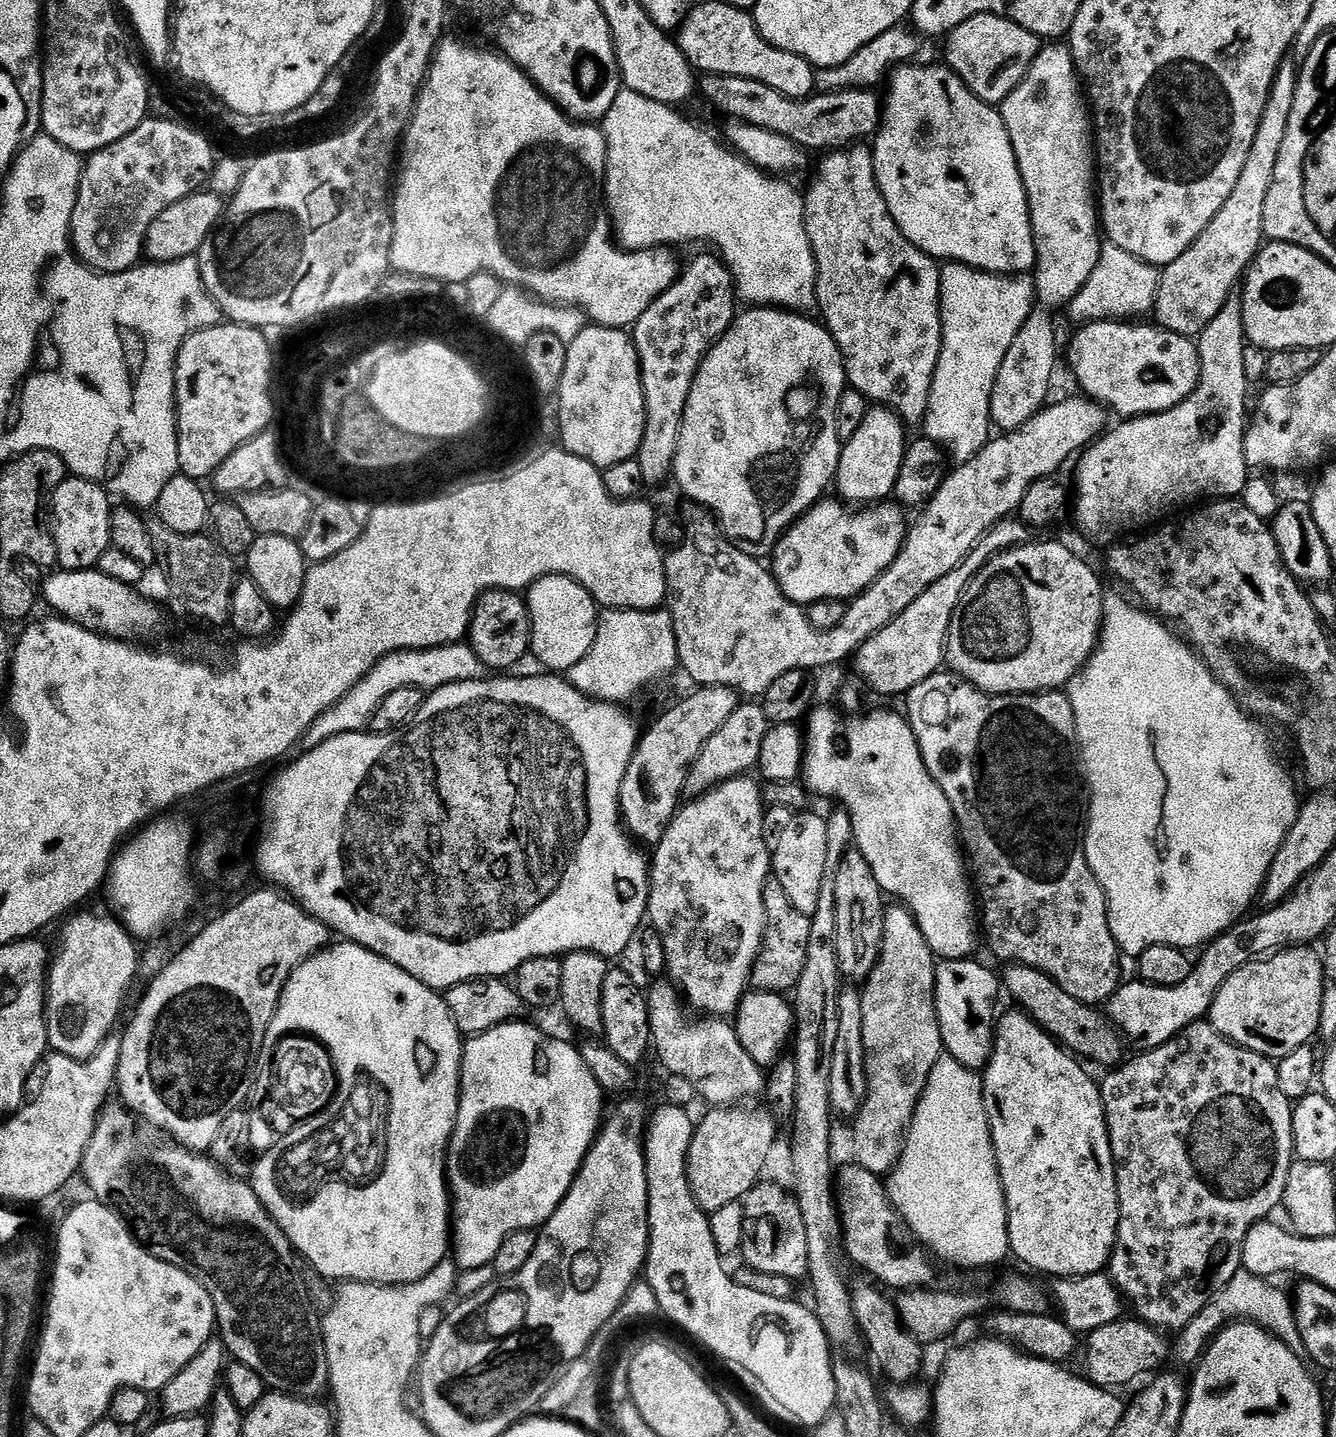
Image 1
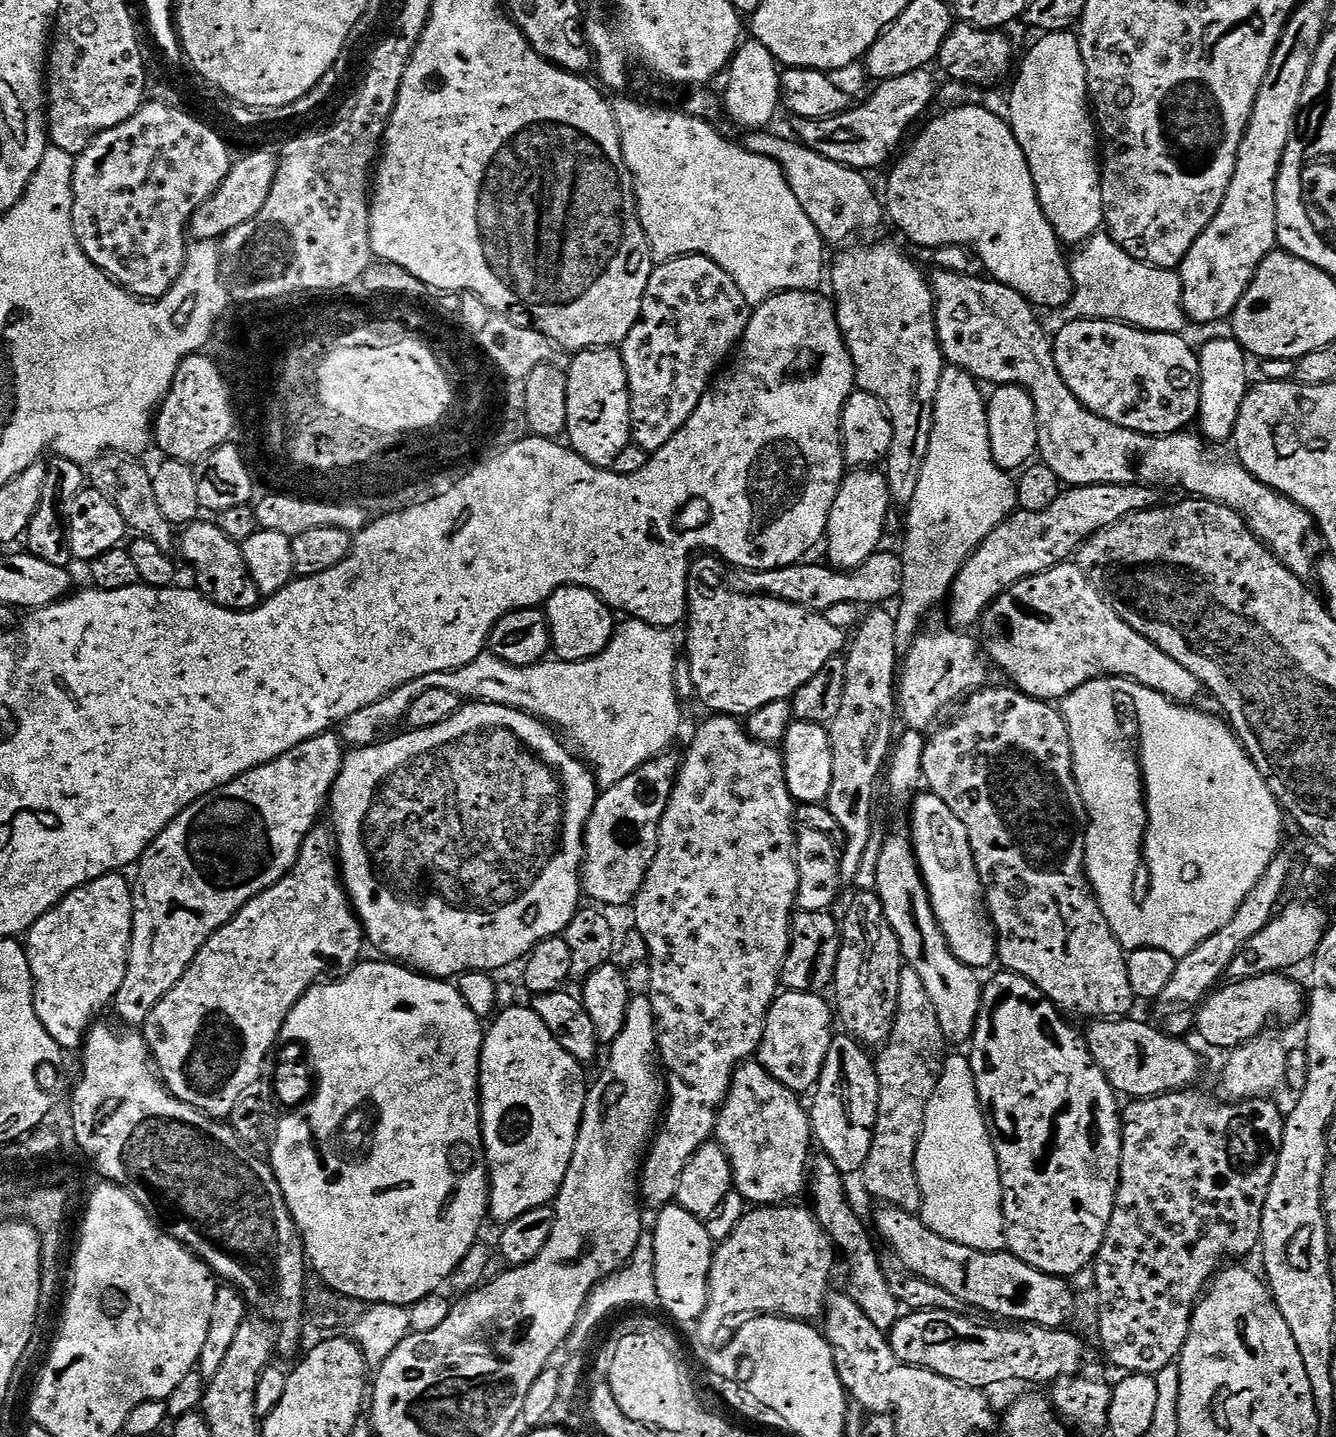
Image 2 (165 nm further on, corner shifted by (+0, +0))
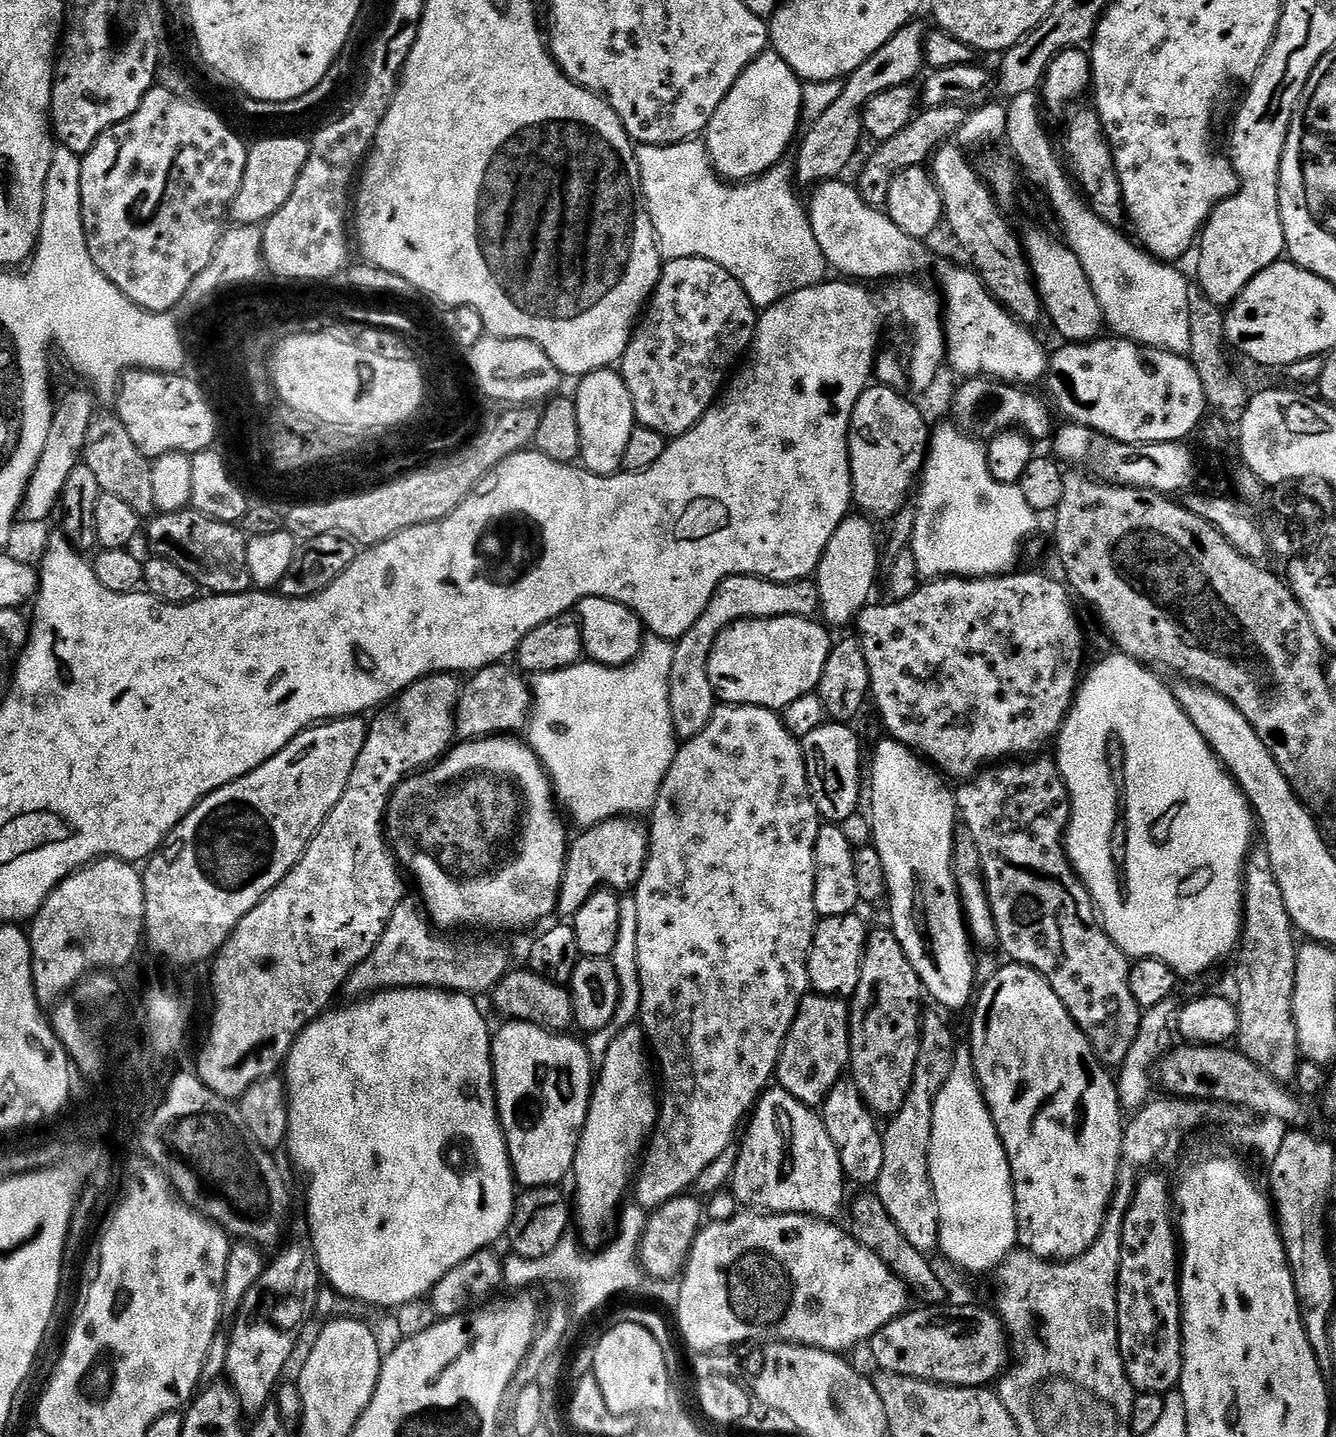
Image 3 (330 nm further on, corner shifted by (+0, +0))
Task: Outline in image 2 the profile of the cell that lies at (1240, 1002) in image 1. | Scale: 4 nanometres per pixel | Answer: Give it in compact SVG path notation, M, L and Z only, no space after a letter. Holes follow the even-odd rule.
M1271 972L1265 976L1255 976L1249 980L1238 980L1235 982L1225 983L1223 986L1217 987L1199 1005L1198 1011L1194 1016L1194 1028L1200 1036L1212 1048L1224 1048L1223 1050L1231 1050L1245 1044L1250 1038L1260 1035L1269 1027L1271 1020L1281 1020L1282 1023L1288 1024L1291 1020L1296 1020L1305 1015L1306 1012L1306 992L1302 987L1299 988L1294 981L1291 980L1291 975L1281 974L1279 972Z

